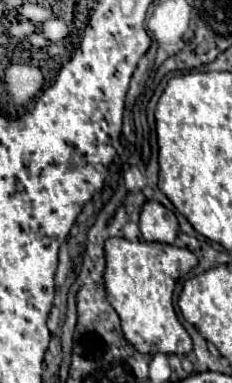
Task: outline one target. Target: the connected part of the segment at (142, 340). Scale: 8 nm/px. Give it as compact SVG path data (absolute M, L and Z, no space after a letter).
M109 237L105 241L105 293L121 319L121 331L125 339L139 353L175 353L187 355L193 349L191 337L179 323L173 309L173 289L177 279L189 273L197 265L197 257L187 247L127 241L123 237Z

